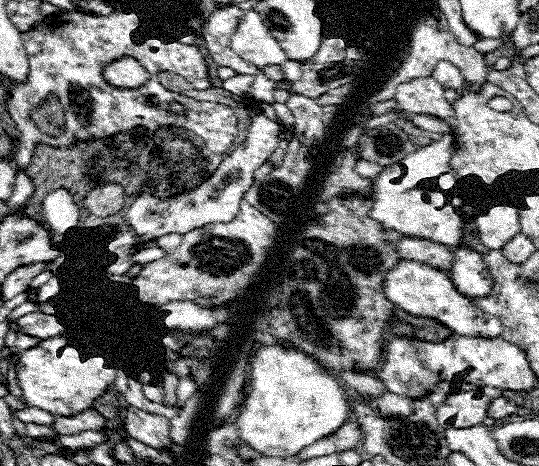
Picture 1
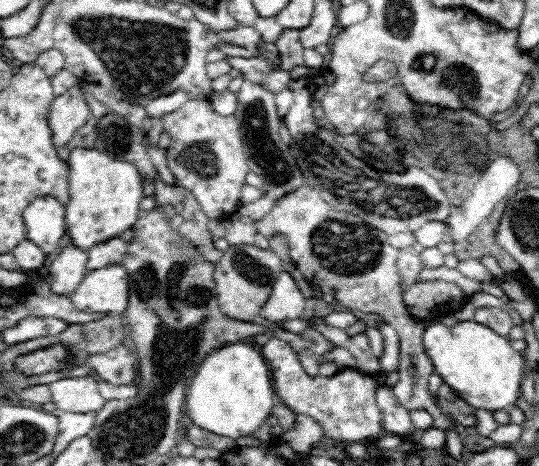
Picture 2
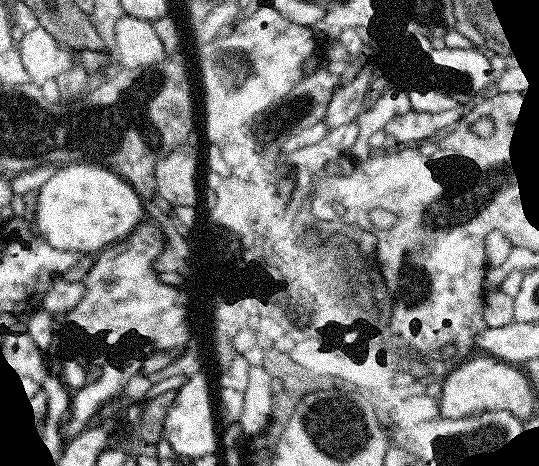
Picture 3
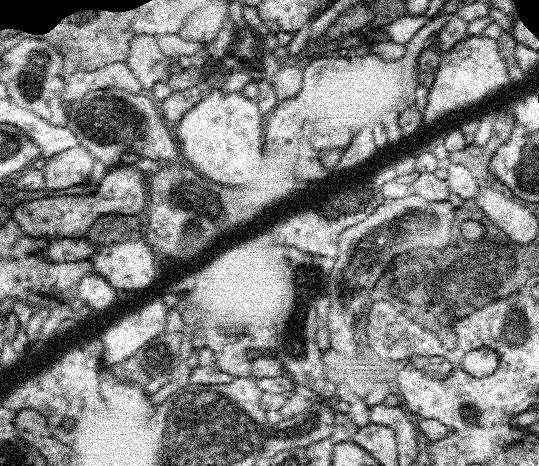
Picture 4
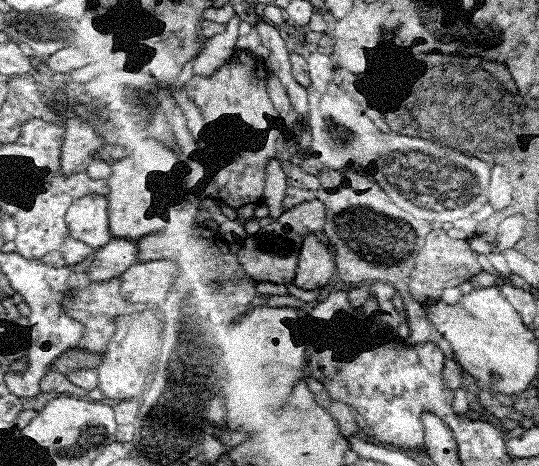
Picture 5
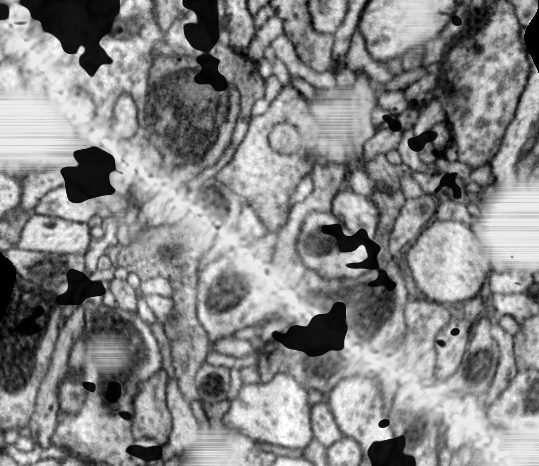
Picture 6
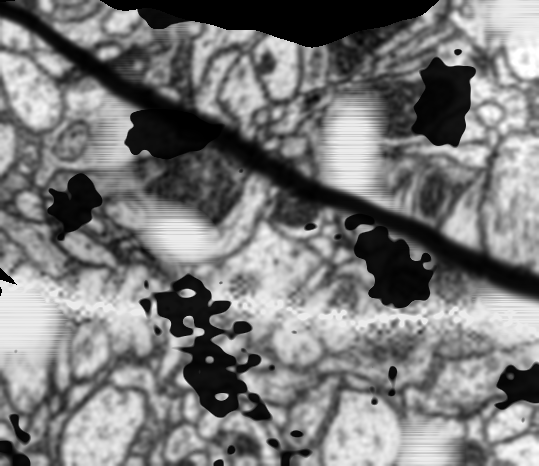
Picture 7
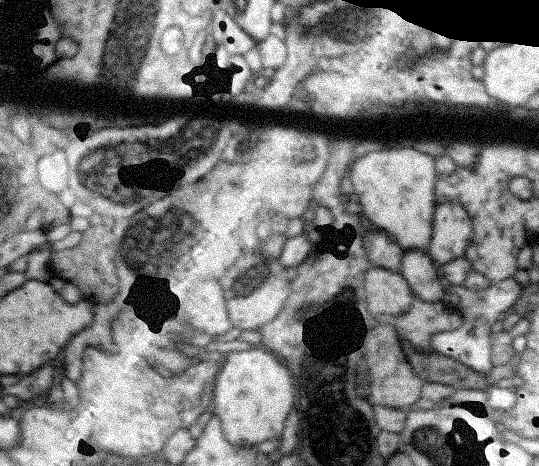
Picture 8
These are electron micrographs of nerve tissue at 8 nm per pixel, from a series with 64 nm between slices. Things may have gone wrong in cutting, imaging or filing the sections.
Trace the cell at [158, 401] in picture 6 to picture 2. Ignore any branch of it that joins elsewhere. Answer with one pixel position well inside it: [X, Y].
[70, 113]

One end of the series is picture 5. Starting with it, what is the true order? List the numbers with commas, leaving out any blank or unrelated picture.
5, 8, 3, 2, 4, 1, 7, 6

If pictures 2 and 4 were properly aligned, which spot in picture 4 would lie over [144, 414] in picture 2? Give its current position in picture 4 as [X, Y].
[133, 141]

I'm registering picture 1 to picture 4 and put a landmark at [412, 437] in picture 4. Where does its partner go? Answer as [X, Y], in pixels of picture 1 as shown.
[218, 34]

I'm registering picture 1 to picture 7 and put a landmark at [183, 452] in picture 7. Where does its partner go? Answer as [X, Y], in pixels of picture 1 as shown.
[154, 439]

